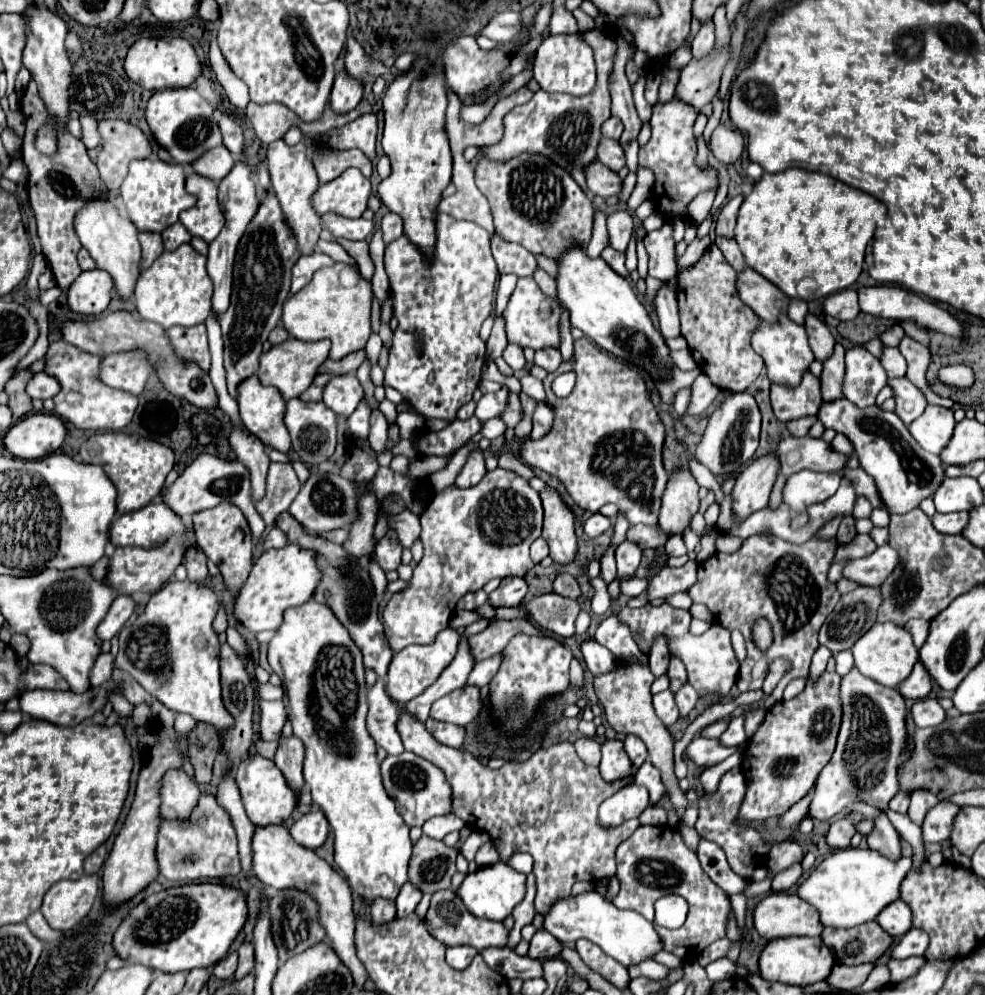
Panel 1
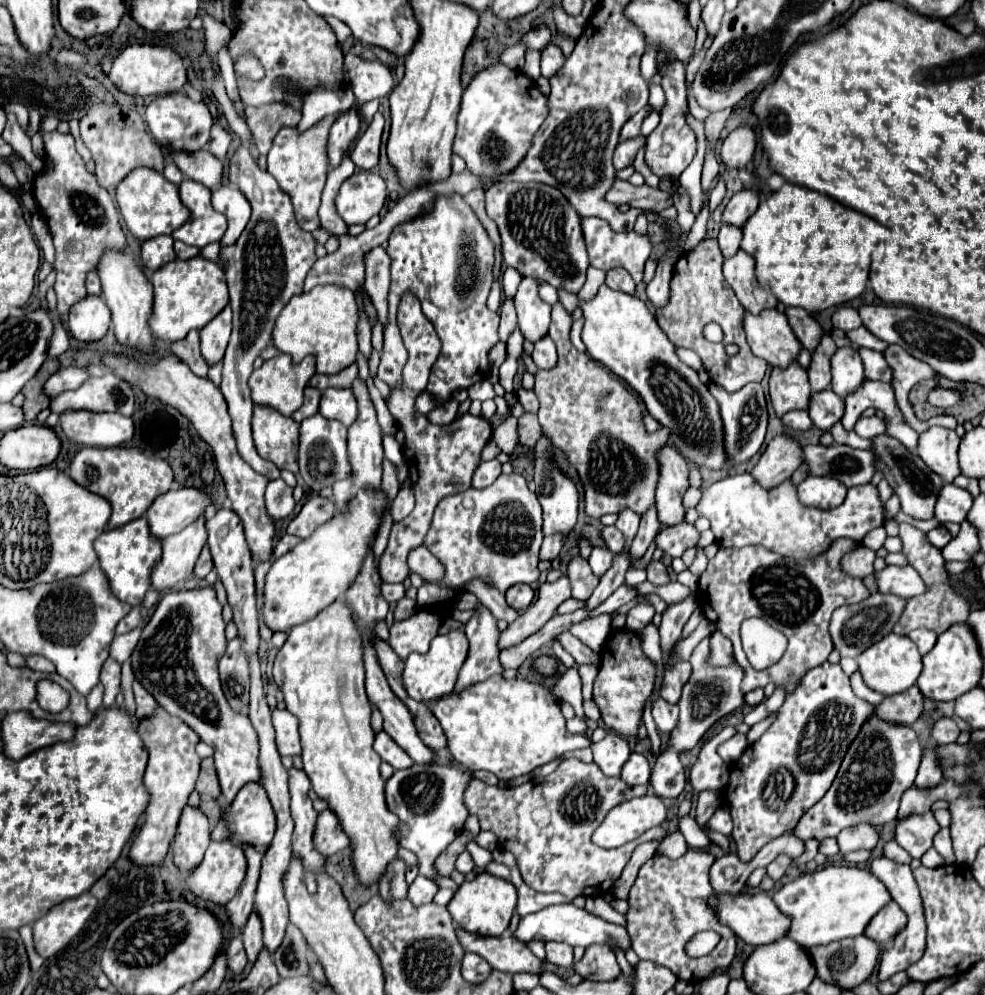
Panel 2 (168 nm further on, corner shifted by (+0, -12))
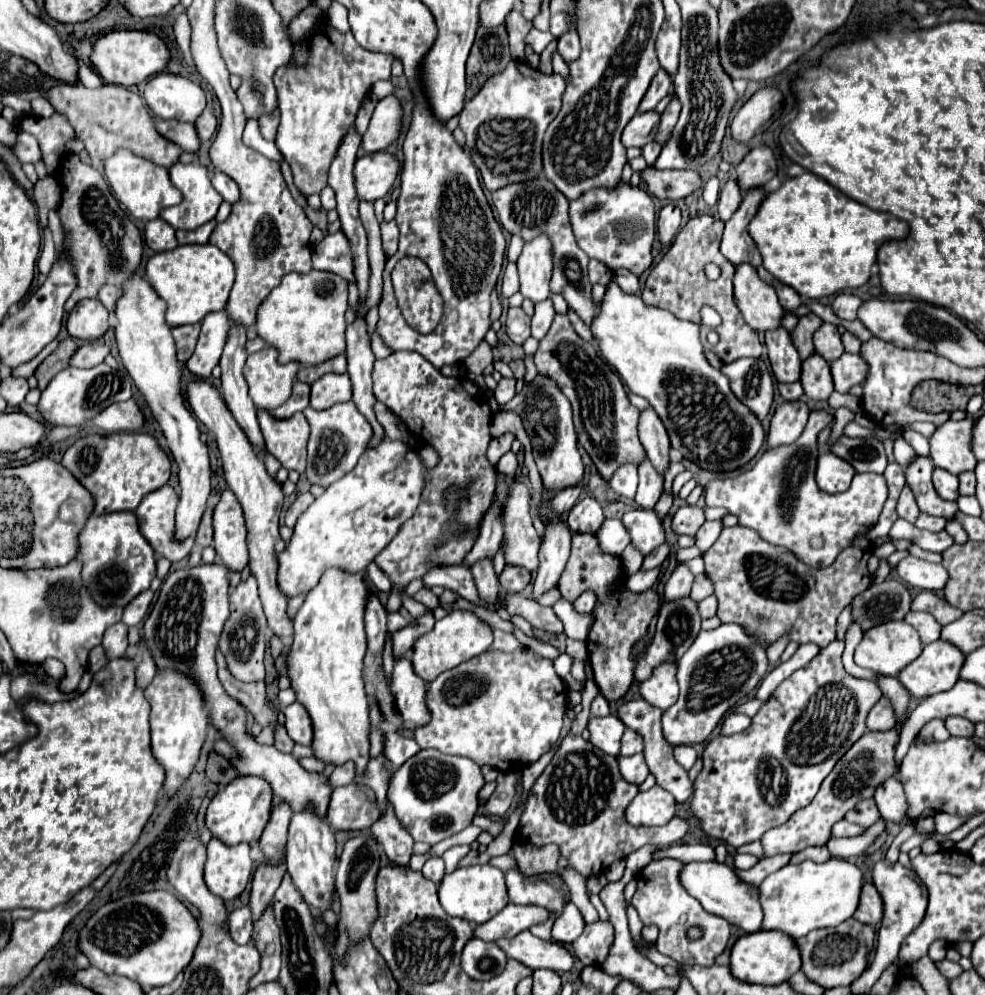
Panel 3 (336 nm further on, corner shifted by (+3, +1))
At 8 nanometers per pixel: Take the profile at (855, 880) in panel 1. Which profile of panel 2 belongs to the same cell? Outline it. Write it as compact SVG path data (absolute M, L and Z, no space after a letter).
M827 865L785 883L775 891L773 901L781 913L791 917L789 937L801 943L801 947L811 949L815 945L827 945L831 941L861 935L891 897L887 887L873 877L869 869L857 865Z

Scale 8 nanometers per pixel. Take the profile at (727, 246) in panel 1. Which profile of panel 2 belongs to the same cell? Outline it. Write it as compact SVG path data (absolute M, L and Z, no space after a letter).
M721 225L719 231L719 247L723 257L733 257L739 251L739 241L741 241L741 229L739 227L725 227Z

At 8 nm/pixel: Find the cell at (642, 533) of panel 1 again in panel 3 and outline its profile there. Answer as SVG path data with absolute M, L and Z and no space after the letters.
M682 506L672 520L672 528L676 530L676 534L690 534L694 536L700 526L706 522L704 510L700 506Z

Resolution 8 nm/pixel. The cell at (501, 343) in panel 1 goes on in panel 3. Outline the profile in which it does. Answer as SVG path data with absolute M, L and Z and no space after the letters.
M508 262L502 278L502 296L512 296L520 290L520 280L516 272L516 262Z

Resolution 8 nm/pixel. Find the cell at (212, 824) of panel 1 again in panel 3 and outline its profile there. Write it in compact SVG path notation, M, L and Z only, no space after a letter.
M218 838L208 842L208 862L204 880L206 886L224 900L234 900L246 888L252 876L252 858L250 846L238 844L234 848L224 846Z

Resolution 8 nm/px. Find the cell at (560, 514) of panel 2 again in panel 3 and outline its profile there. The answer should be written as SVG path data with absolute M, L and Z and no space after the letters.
M536 374L530 384L524 382L522 390L506 404L506 410L512 410L522 418L524 430L532 440L540 476L548 488L560 490L562 486L570 486L570 482L582 482L584 464L578 452L578 438L572 424L572 406L552 378Z

